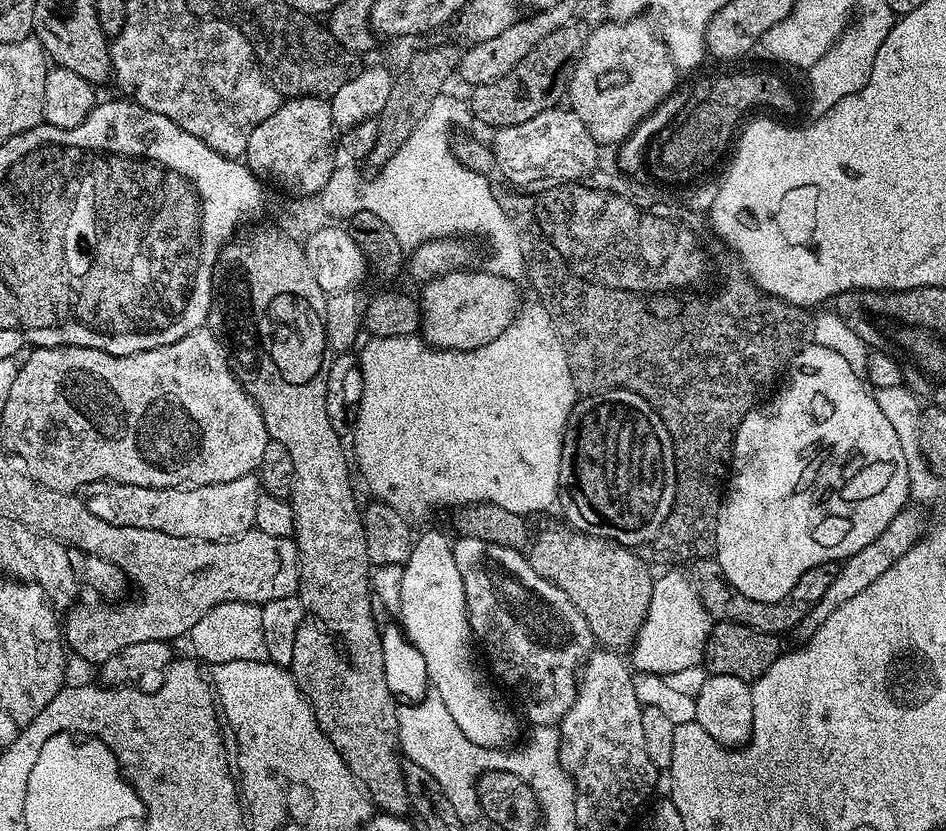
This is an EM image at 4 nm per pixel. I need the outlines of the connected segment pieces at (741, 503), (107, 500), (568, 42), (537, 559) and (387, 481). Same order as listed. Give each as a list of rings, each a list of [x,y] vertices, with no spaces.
[[[813,342],[805,343],[802,354],[792,367],[792,381],[786,382],[784,396],[777,404],[772,404],[768,412],[752,412],[748,420],[744,420],[744,428],[739,428],[736,439],[736,463],[732,465],[730,475],[726,480],[726,498],[721,499],[718,526],[716,527],[716,555],[722,574],[746,598],[754,598],[754,602],[778,602],[791,597],[798,578],[806,574],[814,566],[822,566],[833,562],[843,562],[849,556],[858,554],[864,546],[870,546],[874,538],[878,538],[886,526],[902,509],[909,507],[910,493],[908,491],[908,471],[906,470],[906,454],[902,454],[902,442],[898,434],[894,434],[894,426],[882,415],[875,395],[869,385],[850,370],[846,359],[835,350]]]
[[[255,475],[197,488],[147,488],[99,480],[82,489],[86,510],[102,518],[102,522],[162,530],[162,534],[174,534],[178,538],[191,540],[230,540],[243,532],[253,531],[261,494],[260,482]]]
[[[577,22],[562,30],[554,30],[554,34],[546,34],[510,74],[502,74],[494,82],[477,84],[471,89],[470,112],[492,130],[506,126],[518,126],[518,122],[530,122],[542,110],[557,107],[565,99],[568,83],[574,74],[574,66],[578,66],[578,58],[582,58],[582,50],[586,46],[589,25]]]
[[[571,526],[563,527],[548,528],[529,543],[528,565],[578,606],[597,645],[617,654],[631,649],[650,610],[653,573],[648,573],[647,566],[632,553],[635,551],[631,547],[587,536]]]
[[[521,307],[516,313],[516,320],[510,326],[506,326],[506,330],[502,334],[498,334],[498,338],[494,338],[494,342],[490,342],[486,346],[478,346],[474,350],[466,350],[465,352],[451,352],[450,350],[442,350],[441,348],[431,348],[425,344],[419,335],[414,336],[372,336],[368,341],[366,348],[358,353],[360,357],[360,369],[362,370],[362,402],[360,409],[356,415],[356,427],[350,433],[350,441],[352,440],[352,448],[350,444],[350,452],[354,457],[354,464],[360,467],[360,476],[368,483],[368,488],[373,492],[375,499],[382,503],[386,503],[393,507],[404,517],[411,518],[413,521],[420,520],[427,512],[432,512],[435,508],[449,508],[455,510],[466,504],[493,504],[494,506],[502,506],[511,512],[519,512],[521,514],[529,514],[528,512],[544,512],[548,507],[555,505],[558,500],[560,487],[558,486],[558,474],[560,473],[560,455],[562,454],[562,446],[564,445],[564,431],[568,425],[568,416],[572,412],[571,406],[562,404],[562,396],[556,408],[556,386],[552,386],[552,340],[556,342],[556,337],[552,333],[552,326],[548,322],[548,318],[544,316],[544,312],[540,308]]]

